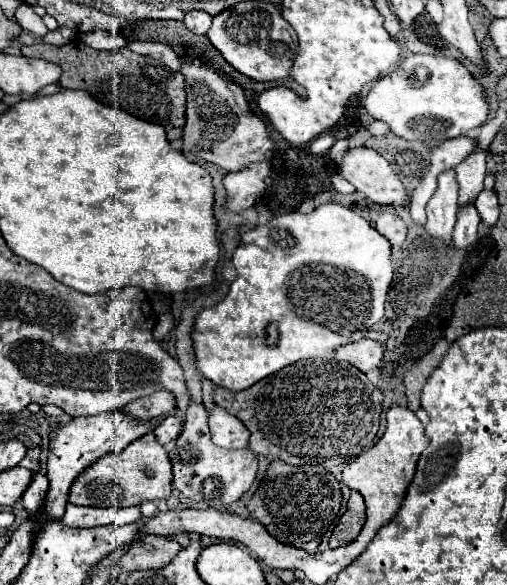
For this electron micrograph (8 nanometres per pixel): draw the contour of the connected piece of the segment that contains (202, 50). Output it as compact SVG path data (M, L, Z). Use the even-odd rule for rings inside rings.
M140 21L140 41L160 41L160 43L164 43L164 45L172 45L172 49L176 51L176 55L178 55L180 59L194 57L194 59L204 61L204 65L212 67L216 73L220 73L220 75L224 75L224 77L230 77L232 83L240 85L240 87L246 91L246 95L248 95L250 99L254 99L256 93L262 93L262 91L266 91L266 89L270 89L272 85L274 85L274 87L278 85L278 81L274 81L274 83L258 83L258 81L254 81L254 87L252 87L252 79L246 77L246 75L242 75L242 73L238 73L234 67L230 67L230 65L224 61L224 57L214 49L214 45L208 41L206 35L192 35L192 31L186 31L186 25L184 25L182 21Z

